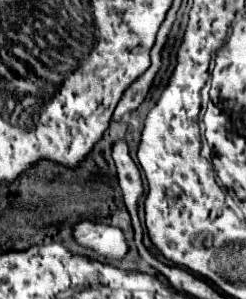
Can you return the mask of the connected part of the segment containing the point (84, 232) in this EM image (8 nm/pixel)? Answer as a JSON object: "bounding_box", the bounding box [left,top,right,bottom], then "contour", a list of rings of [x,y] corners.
{"bounding_box":[74,222,128,260],"contour":[[[80,222],[74,226],[74,238],[80,244],[98,250],[98,254],[106,260],[122,258],[128,250],[122,230],[118,230],[114,226],[106,226],[106,224]]]}

